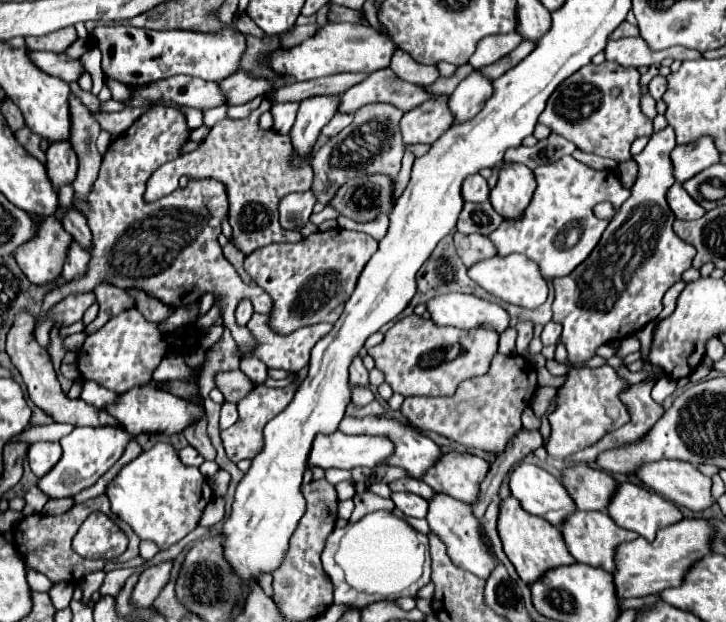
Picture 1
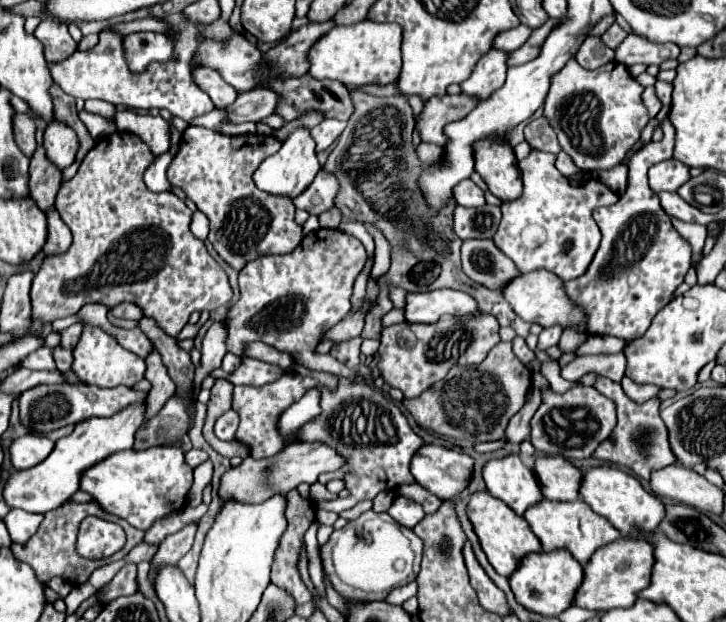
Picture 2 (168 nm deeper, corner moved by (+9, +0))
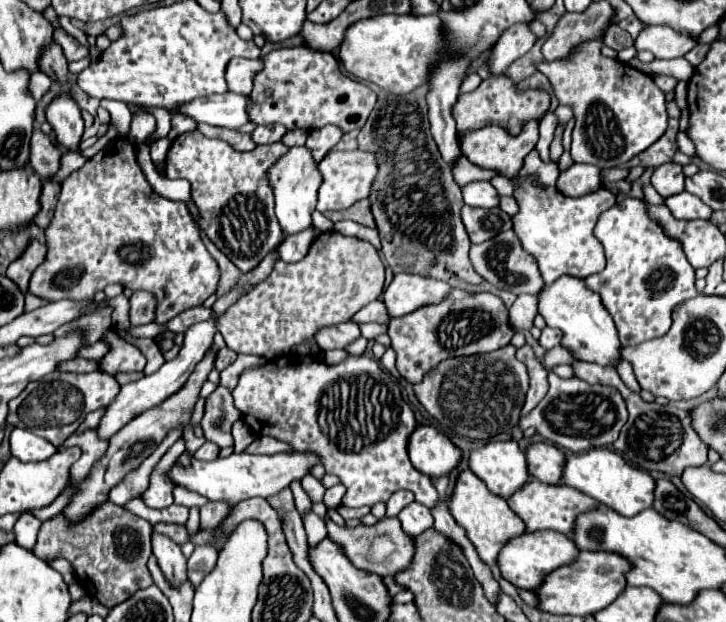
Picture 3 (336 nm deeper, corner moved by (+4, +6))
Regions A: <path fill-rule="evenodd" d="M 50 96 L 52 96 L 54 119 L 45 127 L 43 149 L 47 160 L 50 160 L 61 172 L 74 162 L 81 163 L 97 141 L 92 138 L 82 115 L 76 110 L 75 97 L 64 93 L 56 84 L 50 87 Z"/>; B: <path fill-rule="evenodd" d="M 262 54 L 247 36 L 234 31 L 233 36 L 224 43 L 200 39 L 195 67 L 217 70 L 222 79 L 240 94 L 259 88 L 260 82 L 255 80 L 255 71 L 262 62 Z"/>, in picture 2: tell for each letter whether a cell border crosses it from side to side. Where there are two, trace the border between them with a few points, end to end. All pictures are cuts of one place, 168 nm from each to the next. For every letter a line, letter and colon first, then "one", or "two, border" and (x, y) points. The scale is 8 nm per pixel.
A: two, border (54, 118), (66, 124), (75, 133), (78, 142), (75, 161)
B: one

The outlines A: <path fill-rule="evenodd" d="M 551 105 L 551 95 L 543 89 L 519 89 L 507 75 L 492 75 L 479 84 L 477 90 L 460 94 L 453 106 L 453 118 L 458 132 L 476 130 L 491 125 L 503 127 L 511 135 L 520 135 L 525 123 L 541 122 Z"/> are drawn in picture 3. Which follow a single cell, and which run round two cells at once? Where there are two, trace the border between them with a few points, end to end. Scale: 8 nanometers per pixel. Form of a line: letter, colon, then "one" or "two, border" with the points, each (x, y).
A: one

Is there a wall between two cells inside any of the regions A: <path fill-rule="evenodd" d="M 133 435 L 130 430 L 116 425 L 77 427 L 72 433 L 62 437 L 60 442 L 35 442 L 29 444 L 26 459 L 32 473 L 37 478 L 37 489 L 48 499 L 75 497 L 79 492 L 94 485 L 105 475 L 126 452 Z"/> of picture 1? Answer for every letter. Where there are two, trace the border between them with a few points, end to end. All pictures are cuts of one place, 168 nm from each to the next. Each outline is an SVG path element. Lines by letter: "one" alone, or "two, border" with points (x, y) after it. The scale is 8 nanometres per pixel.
A: two, border (60, 442), (60, 457), (49, 470), (37, 477)

